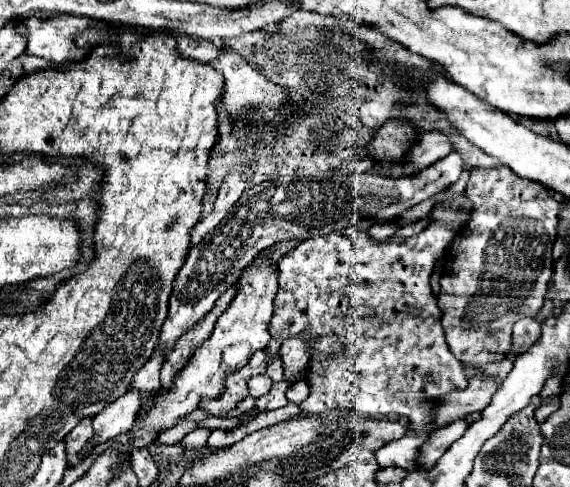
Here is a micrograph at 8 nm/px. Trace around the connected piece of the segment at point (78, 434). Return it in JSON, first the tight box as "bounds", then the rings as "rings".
{"bounds":[64,418,94,466],"rings":[[[82,418],[82,422],[64,438],[66,442],[66,458],[68,466],[78,466],[82,462],[80,452],[88,448],[88,444],[94,438],[94,428],[92,428],[92,418]]]}

